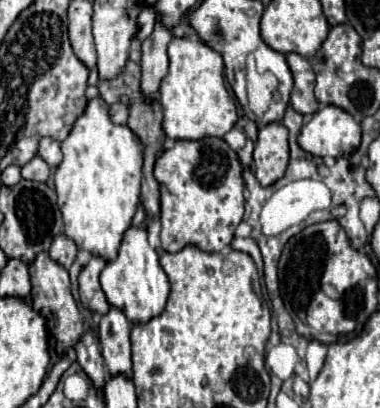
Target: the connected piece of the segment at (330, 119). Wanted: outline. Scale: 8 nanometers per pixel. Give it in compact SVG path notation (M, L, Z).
M321 107L309 123L303 125L299 145L317 157L343 157L347 151L357 149L361 143L359 123L341 107Z

